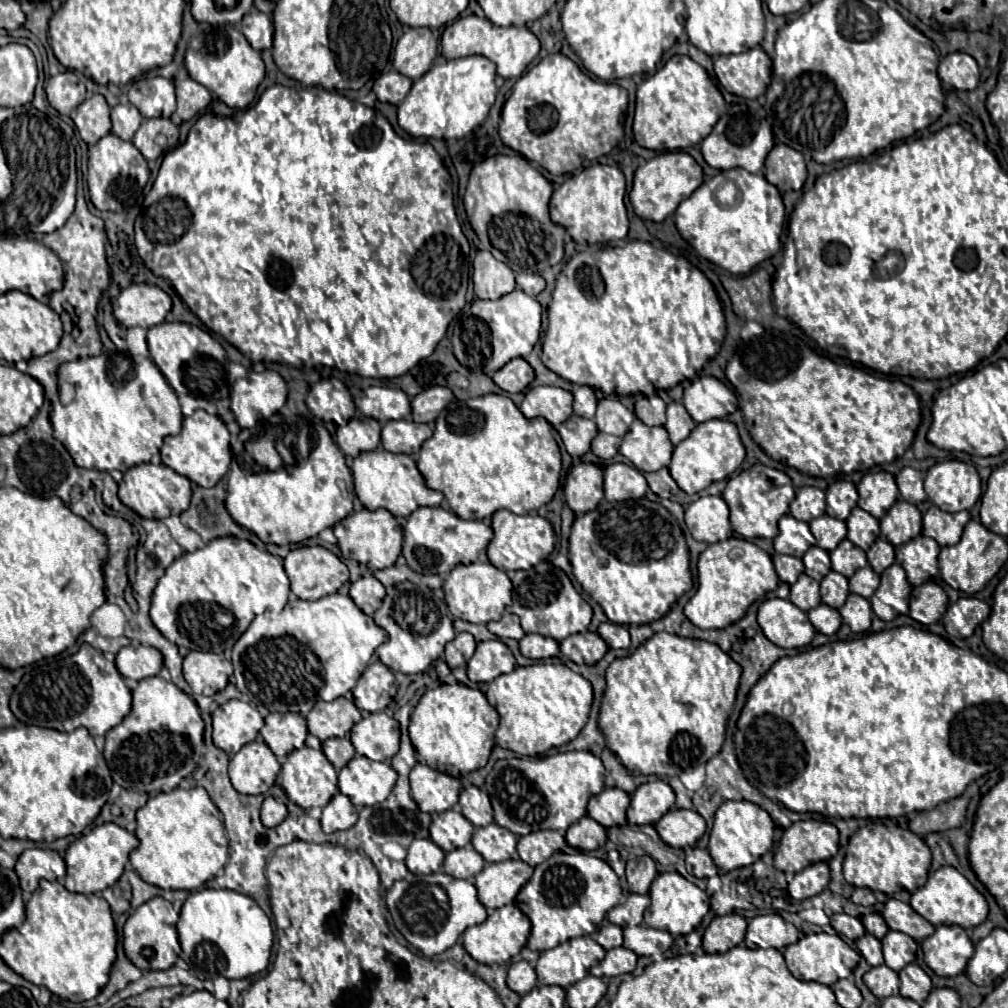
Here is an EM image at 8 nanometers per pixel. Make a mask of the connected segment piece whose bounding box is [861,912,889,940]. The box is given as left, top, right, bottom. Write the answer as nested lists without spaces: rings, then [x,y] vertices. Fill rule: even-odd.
[[[877,912],[863,916],[861,922],[863,922],[863,926],[867,928],[867,932],[873,934],[875,938],[879,938],[879,940],[881,940],[881,938],[887,934],[887,930],[889,930],[889,928],[885,926],[885,920],[883,920],[881,914],[877,914]]]

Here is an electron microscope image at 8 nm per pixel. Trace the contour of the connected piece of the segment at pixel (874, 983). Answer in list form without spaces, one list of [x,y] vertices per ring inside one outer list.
[[[885,964],[883,966],[877,966],[877,968],[871,968],[865,976],[863,976],[863,982],[867,984],[867,988],[879,998],[887,998],[887,996],[897,996],[899,994],[899,978],[897,978],[897,972],[887,968]]]

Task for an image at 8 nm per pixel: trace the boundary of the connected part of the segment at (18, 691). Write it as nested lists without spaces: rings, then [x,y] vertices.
[[[83,644],[77,654],[45,658],[31,666],[31,670],[21,678],[11,696],[11,710],[17,720],[23,724],[35,724],[43,728],[55,728],[59,732],[73,732],[79,726],[85,726],[91,736],[103,736],[113,726],[121,724],[121,720],[131,710],[131,690],[125,686],[123,676],[115,668],[113,662],[105,660],[103,654],[89,644]]]

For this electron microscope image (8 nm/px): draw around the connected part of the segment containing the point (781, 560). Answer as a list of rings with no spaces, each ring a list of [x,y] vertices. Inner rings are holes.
[[[773,554],[773,566],[781,582],[787,582],[787,584],[793,584],[799,578],[799,574],[805,570],[801,558],[787,556],[787,554]]]

